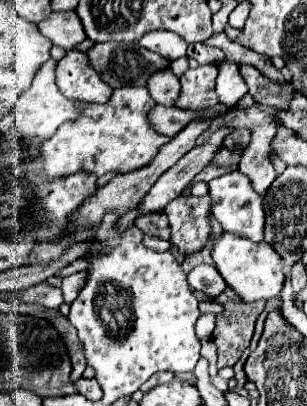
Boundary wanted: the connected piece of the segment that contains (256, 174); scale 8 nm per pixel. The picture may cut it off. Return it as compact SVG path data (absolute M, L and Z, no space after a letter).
M253 104L251 108L245 110L245 114L257 124L253 128L253 138L251 138L251 144L249 148L243 152L241 156L241 162L239 162L239 170L245 172L253 184L253 188L259 192L259 194L265 194L267 188L271 186L271 182L275 180L275 168L271 164L271 148L269 144L273 142L271 138L275 138L275 124L273 122L267 122L263 118L259 118L255 112L259 112L259 106Z

